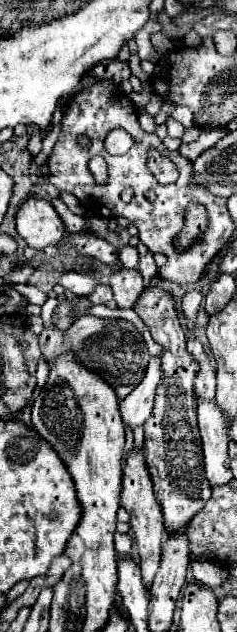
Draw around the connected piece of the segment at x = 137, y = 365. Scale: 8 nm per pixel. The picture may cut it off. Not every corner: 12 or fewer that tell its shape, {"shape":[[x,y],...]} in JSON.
{"shape":[[79,317],[39,335],[43,359],[61,353],[125,399],[145,375],[145,343],[117,343],[115,319]]}

